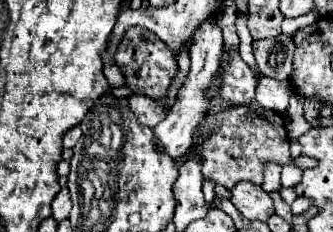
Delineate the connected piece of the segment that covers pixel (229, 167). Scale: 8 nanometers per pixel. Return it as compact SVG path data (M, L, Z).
M220 65L218 75L214 75L214 95L210 95L210 115L206 115L206 123L198 127L202 131L202 141L198 145L192 145L190 151L184 155L184 159L174 159L176 167L186 163L190 155L198 155L202 159L204 181L212 181L214 185L224 185L226 189L232 189L240 181L262 185L264 161L276 161L280 165L292 161L288 151L290 141L284 129L284 121L276 111L264 109L256 99L244 105L228 103L220 95L222 75L224 75L224 67Z

